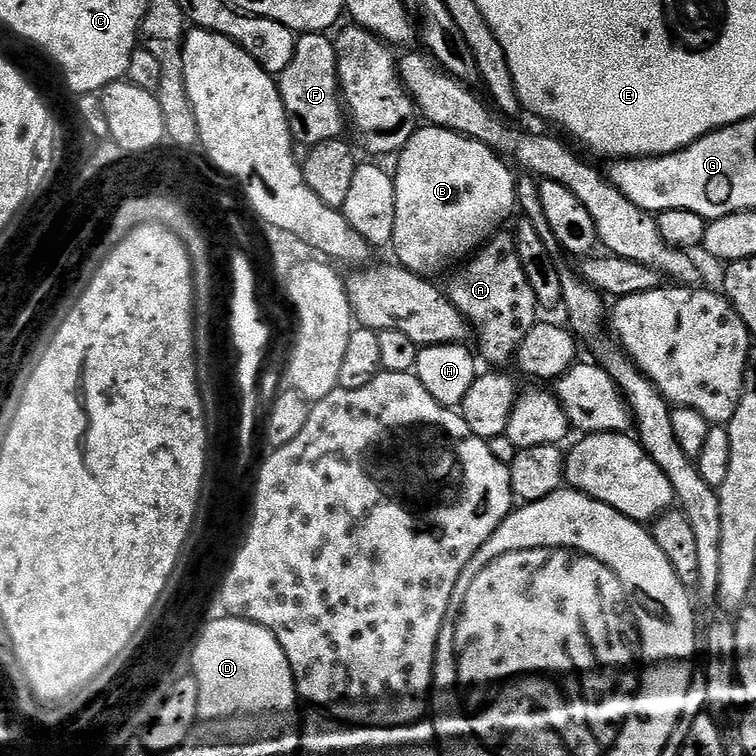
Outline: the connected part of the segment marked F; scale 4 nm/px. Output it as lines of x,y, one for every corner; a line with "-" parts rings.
319,32
297,35
294,58
290,66
280,73
278,87
293,141
311,146
341,139
343,132
340,131
346,128
346,109
342,103
336,69
336,46
327,35

